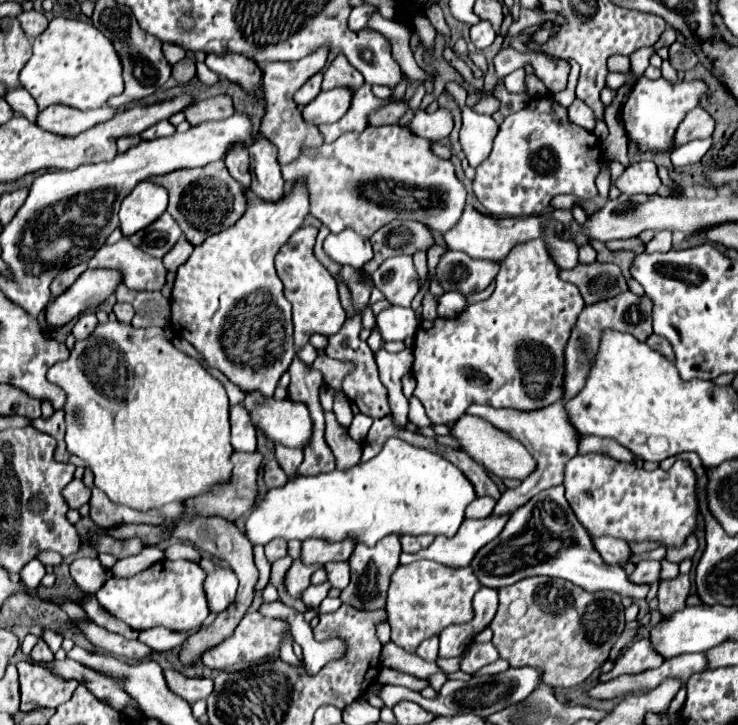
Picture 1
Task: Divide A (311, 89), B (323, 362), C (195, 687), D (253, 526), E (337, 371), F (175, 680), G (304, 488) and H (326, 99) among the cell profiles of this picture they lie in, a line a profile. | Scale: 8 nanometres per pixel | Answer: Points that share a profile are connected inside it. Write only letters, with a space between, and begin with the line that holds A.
A
B E
C F
D G
H

